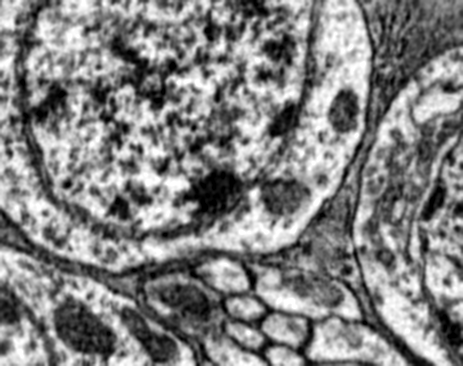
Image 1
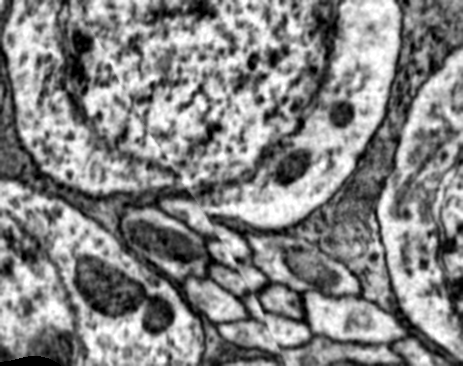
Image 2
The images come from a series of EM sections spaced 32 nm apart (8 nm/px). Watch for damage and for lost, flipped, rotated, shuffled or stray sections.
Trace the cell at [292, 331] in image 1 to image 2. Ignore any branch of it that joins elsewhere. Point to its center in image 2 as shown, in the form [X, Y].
[279, 300]

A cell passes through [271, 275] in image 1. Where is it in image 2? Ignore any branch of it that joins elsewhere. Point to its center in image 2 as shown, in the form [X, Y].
[286, 260]

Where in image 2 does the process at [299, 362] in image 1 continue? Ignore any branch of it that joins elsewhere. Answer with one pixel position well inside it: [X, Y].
[277, 330]

